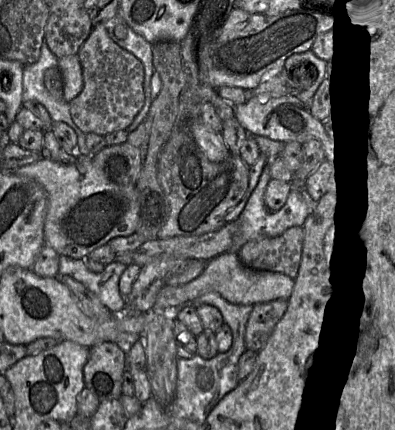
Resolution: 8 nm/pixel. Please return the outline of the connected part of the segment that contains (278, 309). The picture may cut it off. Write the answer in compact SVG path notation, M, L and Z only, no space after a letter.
M277 299L253 305L248 322L244 342L246 349L259 352L267 343L276 324L285 314L288 300Z

